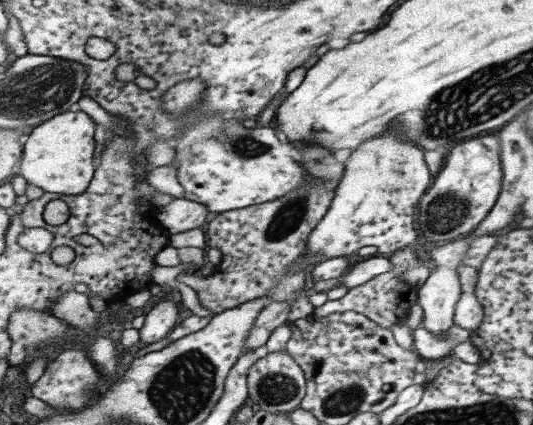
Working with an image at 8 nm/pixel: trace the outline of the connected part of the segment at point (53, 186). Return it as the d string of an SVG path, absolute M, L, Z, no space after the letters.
M76 109L59 114L49 121L43 122L28 131L29 138L24 146L21 176L34 186L43 188L47 193L57 195L76 195L86 192L93 181L96 166L94 166L94 154L96 154L96 122L84 111Z

